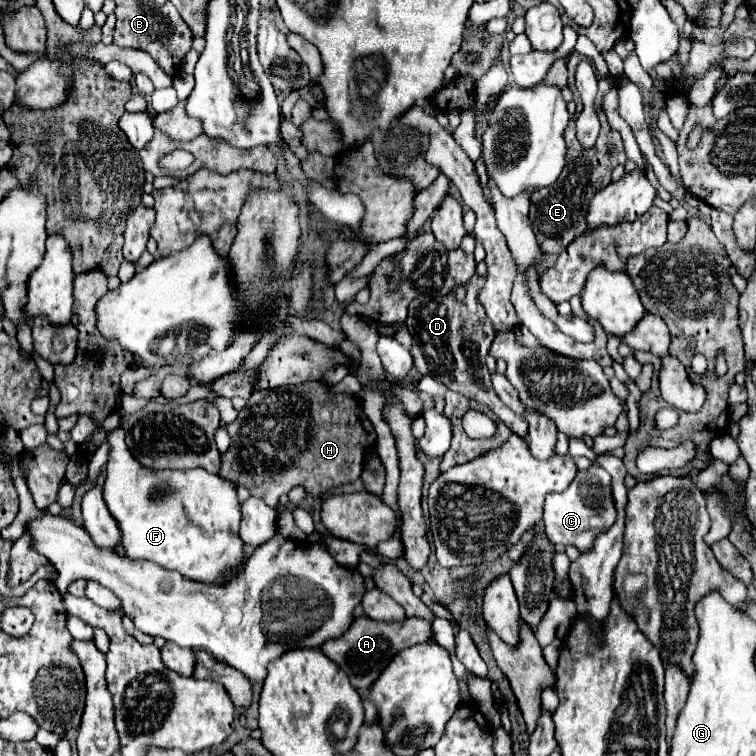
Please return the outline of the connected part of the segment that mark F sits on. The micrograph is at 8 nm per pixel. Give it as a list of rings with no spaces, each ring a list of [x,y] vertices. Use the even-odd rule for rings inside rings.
[[[118,426],[108,434],[108,464],[104,480],[104,502],[110,514],[118,520],[122,530],[122,546],[132,560],[150,560],[168,570],[178,570],[190,580],[216,584],[224,580],[226,570],[238,570],[244,564],[244,542],[240,540],[240,502],[232,480],[210,474],[204,468],[184,470],[150,470],[140,466],[124,444],[124,430]],[[154,490],[162,490],[162,496],[154,496]]]

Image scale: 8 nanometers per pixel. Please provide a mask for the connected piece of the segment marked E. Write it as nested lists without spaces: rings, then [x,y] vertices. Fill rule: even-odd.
[[[573,52],[568,62],[568,87],[572,90],[574,94],[573,100],[576,102],[576,113],[569,121],[566,130],[564,130],[564,140],[566,140],[566,146],[568,146],[568,164],[564,166],[564,172],[562,172],[562,176],[560,176],[558,184],[554,184],[552,188],[536,188],[536,192],[530,194],[530,214],[528,214],[528,218],[530,218],[532,230],[536,232],[536,238],[540,240],[540,250],[544,252],[544,256],[540,256],[540,262],[542,262],[546,256],[550,256],[550,254],[560,254],[576,236],[584,234],[584,228],[588,226],[588,224],[586,224],[586,214],[588,214],[590,198],[594,196],[594,192],[598,192],[598,190],[602,190],[604,186],[610,184],[610,172],[612,172],[612,168],[614,168],[618,162],[622,162],[622,160],[626,158],[624,148],[622,148],[620,134],[608,126],[602,106],[604,94],[610,89],[612,80],[598,80],[598,95],[596,97],[594,110],[596,110],[596,114],[598,114],[598,118],[600,118],[602,130],[600,130],[596,144],[594,144],[592,148],[584,148],[584,146],[578,142],[578,138],[576,138],[575,122],[583,109],[583,103],[579,94],[576,92],[574,76],[576,67],[583,58],[583,56]]]

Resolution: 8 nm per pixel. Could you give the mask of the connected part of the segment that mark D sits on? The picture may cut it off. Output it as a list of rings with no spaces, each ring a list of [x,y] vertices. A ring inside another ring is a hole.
[[[480,262],[476,266],[476,274],[470,280],[470,284],[460,288],[458,292],[448,296],[438,296],[436,292],[422,294],[416,300],[412,300],[406,320],[406,328],[414,338],[414,346],[410,352],[414,358],[414,366],[418,368],[420,374],[434,376],[436,380],[448,384],[450,390],[456,390],[466,398],[484,402],[508,428],[512,428],[514,434],[526,438],[528,422],[518,418],[504,404],[500,404],[500,398],[492,388],[490,374],[486,368],[486,354],[496,332],[484,312],[484,306],[478,302],[478,292],[482,290],[484,280],[486,280],[486,266],[484,262]]]

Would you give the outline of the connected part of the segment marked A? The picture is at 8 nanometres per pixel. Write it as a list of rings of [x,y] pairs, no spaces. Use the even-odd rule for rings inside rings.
[[[360,616],[352,620],[348,630],[340,638],[332,638],[324,642],[320,650],[348,674],[354,688],[368,690],[400,650],[428,640],[434,640],[434,628],[432,624],[428,624],[428,620],[410,616],[400,622],[384,622],[384,620],[372,620],[368,616]]]

